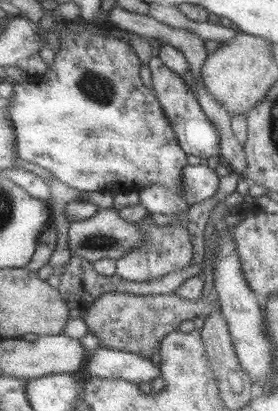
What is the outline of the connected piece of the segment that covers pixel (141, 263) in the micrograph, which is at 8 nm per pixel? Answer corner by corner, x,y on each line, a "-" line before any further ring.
151,214
138,222
142,243
117,259
116,274
131,282
147,282
165,276
168,272
187,270
193,262
193,244
187,227
181,225
157,226

